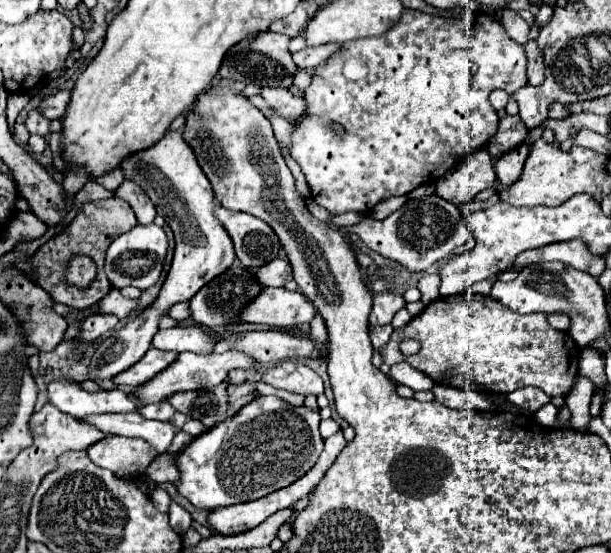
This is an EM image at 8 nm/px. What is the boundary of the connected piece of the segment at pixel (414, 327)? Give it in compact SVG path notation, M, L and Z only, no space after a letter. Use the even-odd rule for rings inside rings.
M459 293L433 301L421 315L413 317L407 327L393 331L383 361L393 365L401 363L403 357L437 385L473 389L479 393L487 389L503 395L533 385L543 389L549 397L567 397L577 379L579 347L569 333L549 327L545 313L521 315L505 309L505 305L491 297ZM403 337L419 341L419 353L403 355L399 349Z

